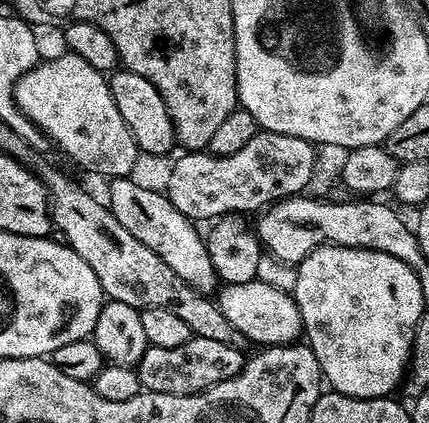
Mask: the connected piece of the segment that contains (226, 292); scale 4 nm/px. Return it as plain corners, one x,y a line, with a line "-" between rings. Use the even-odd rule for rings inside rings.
257,277
245,283
226,283
215,292
214,302
219,307
222,317
244,335
249,344
283,345
295,343
301,338
304,322
295,298
288,295
280,287
272,283
263,283
263,278

